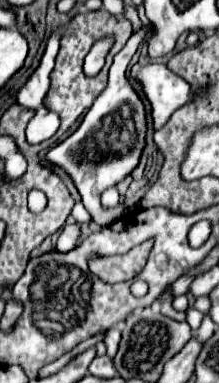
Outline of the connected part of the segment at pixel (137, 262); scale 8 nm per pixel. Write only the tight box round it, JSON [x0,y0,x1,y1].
[89,240,151,282]

